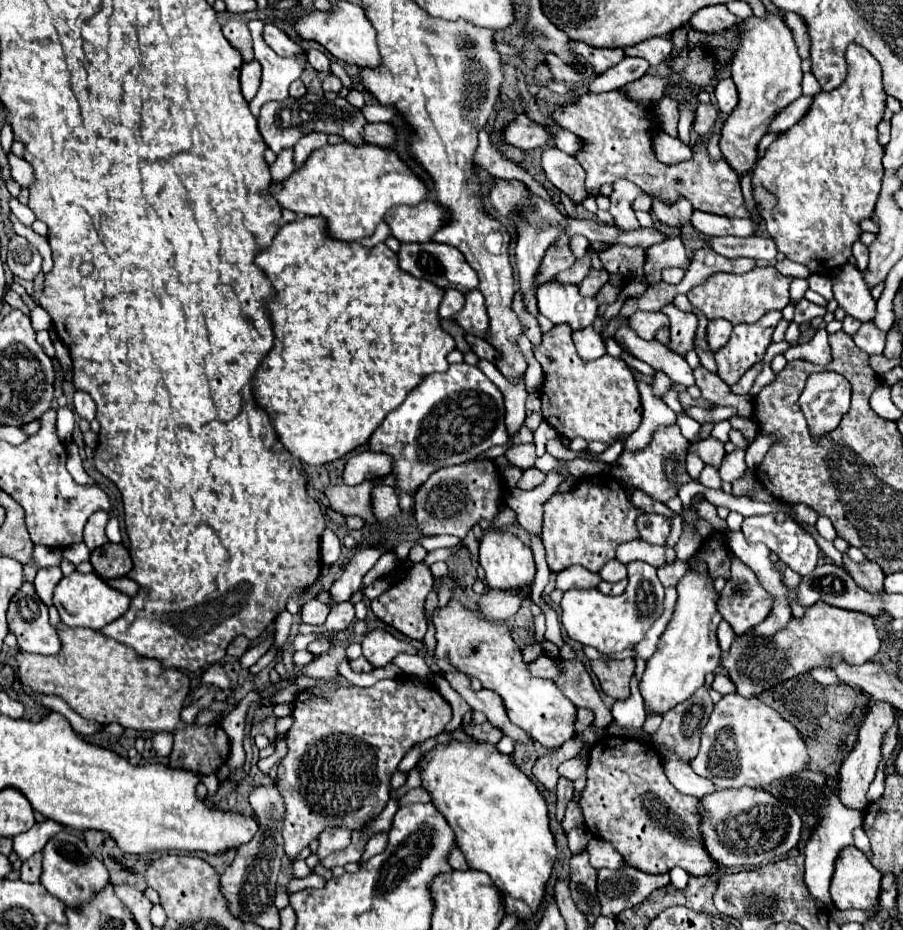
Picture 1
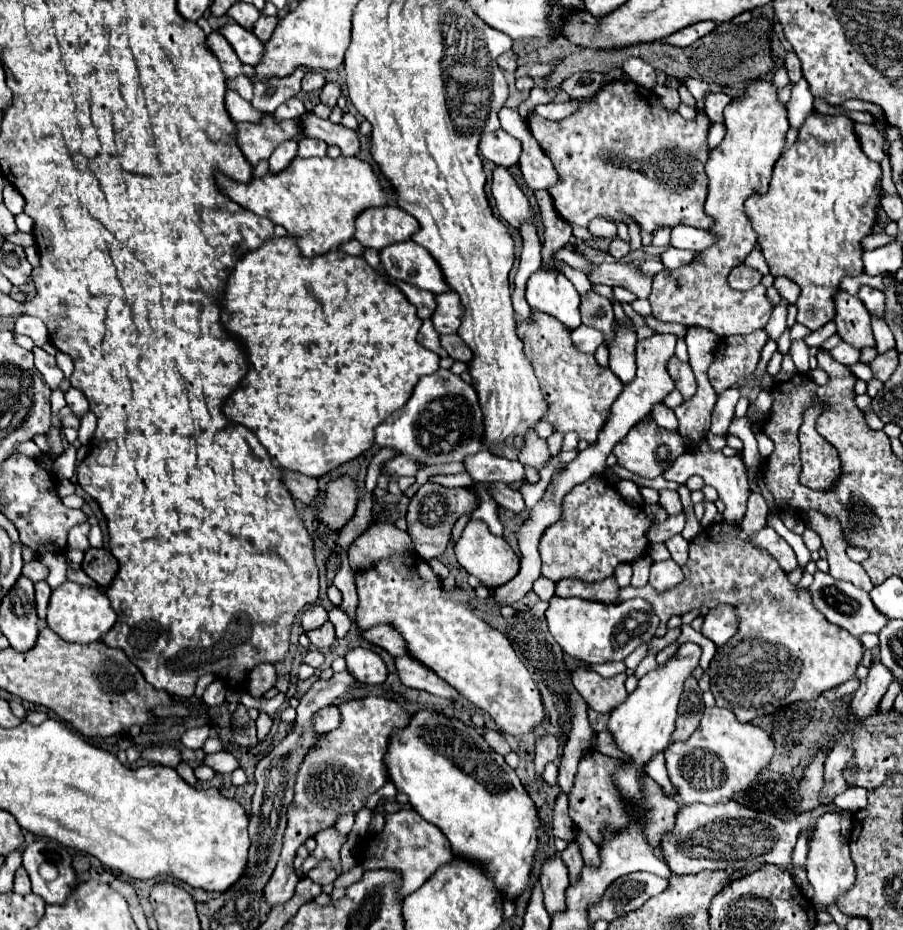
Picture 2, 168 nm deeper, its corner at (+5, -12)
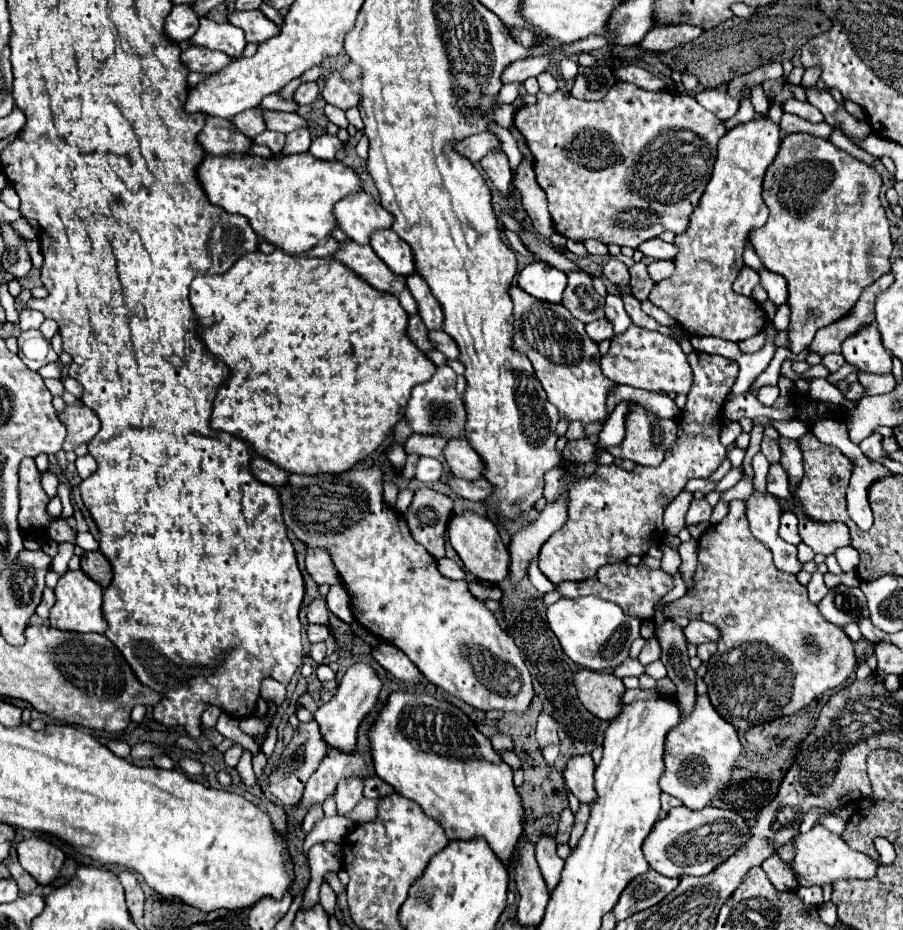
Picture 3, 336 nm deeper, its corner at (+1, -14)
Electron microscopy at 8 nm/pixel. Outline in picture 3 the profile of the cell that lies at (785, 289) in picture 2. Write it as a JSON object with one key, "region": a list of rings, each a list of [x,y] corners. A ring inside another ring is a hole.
{"region":[[[758,268],[756,270],[760,274],[760,284],[764,286],[764,290],[768,292],[768,300],[778,308],[788,300],[788,284],[780,274],[770,272],[768,268]]]}

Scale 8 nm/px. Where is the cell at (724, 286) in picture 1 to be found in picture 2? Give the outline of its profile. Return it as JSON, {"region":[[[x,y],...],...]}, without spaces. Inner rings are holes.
{"region":[[[756,78],[744,90],[742,96],[732,98],[724,110],[726,136],[718,148],[710,152],[706,174],[708,174],[708,200],[704,204],[706,214],[714,216],[716,226],[710,228],[720,234],[722,242],[702,252],[698,262],[682,266],[670,272],[658,272],[654,276],[650,306],[654,318],[662,322],[680,322],[684,326],[702,326],[718,334],[720,338],[734,334],[752,334],[768,324],[774,304],[766,296],[766,286],[738,292],[726,282],[730,270],[744,262],[748,252],[756,244],[756,234],[750,220],[744,214],[744,202],[750,194],[766,190],[772,178],[772,166],[780,158],[788,132],[786,104],[778,100],[778,88],[772,80]]]}

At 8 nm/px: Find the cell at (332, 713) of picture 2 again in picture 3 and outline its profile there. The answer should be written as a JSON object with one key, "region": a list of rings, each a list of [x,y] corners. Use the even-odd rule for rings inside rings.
{"region":[[[354,664],[346,670],[346,674],[342,676],[342,680],[338,684],[338,690],[336,690],[334,698],[330,702],[322,704],[314,714],[314,720],[320,726],[322,740],[328,744],[328,748],[336,748],[336,750],[342,750],[342,752],[352,752],[354,750],[358,724],[362,722],[362,718],[368,712],[374,710],[380,688],[382,688],[382,682],[380,682],[378,674],[368,664]]]}

